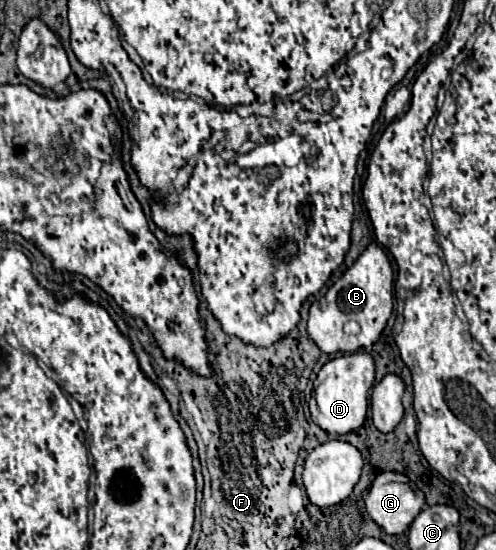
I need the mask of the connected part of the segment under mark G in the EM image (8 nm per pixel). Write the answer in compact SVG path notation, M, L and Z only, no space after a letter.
M382 472L376 476L376 480L372 482L372 488L366 496L366 510L370 514L370 518L388 534L402 534L412 520L420 514L420 510L424 508L426 500L420 488L414 486L414 482L410 482L404 474L400 472Z

